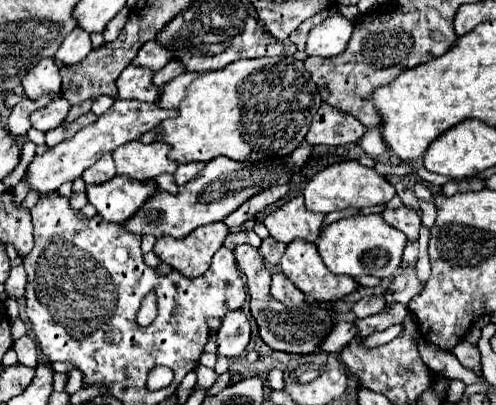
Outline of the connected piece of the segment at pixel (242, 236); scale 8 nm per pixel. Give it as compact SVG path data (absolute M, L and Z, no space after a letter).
M251 229L249 231L233 231L233 233L229 233L229 237L225 239L225 247L229 247L229 249L235 249L237 245L241 245L241 243L251 243L255 249L259 247L259 243L261 243L261 239L257 237L257 233L253 233Z

